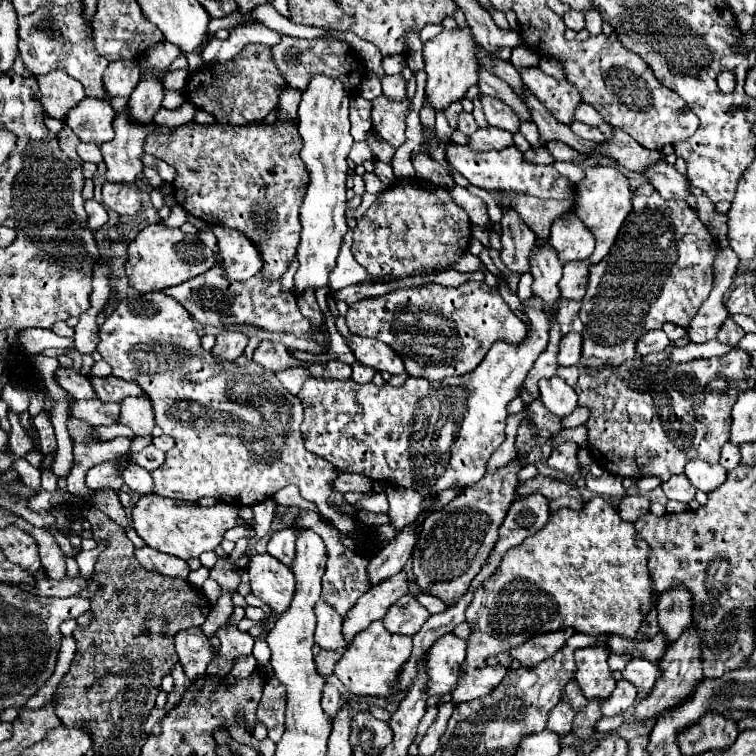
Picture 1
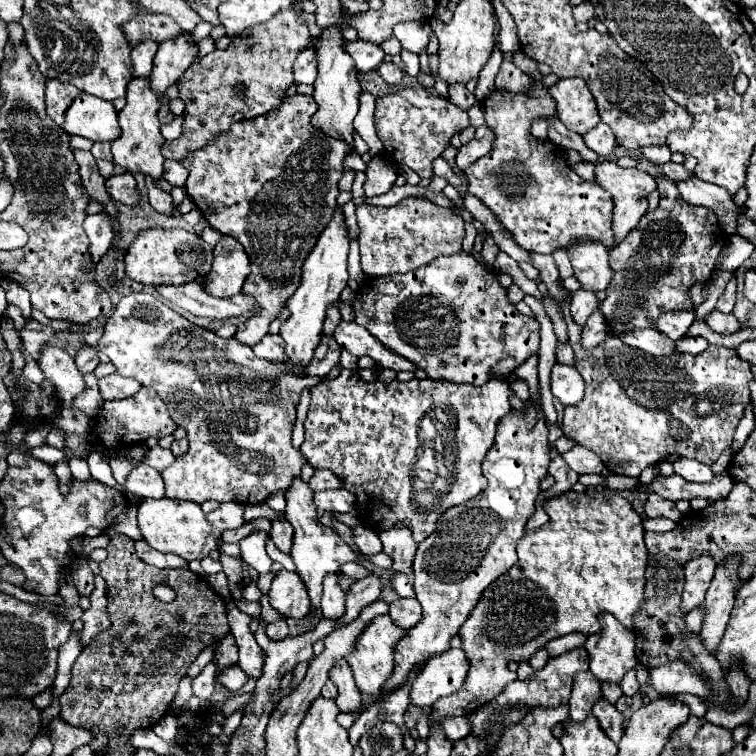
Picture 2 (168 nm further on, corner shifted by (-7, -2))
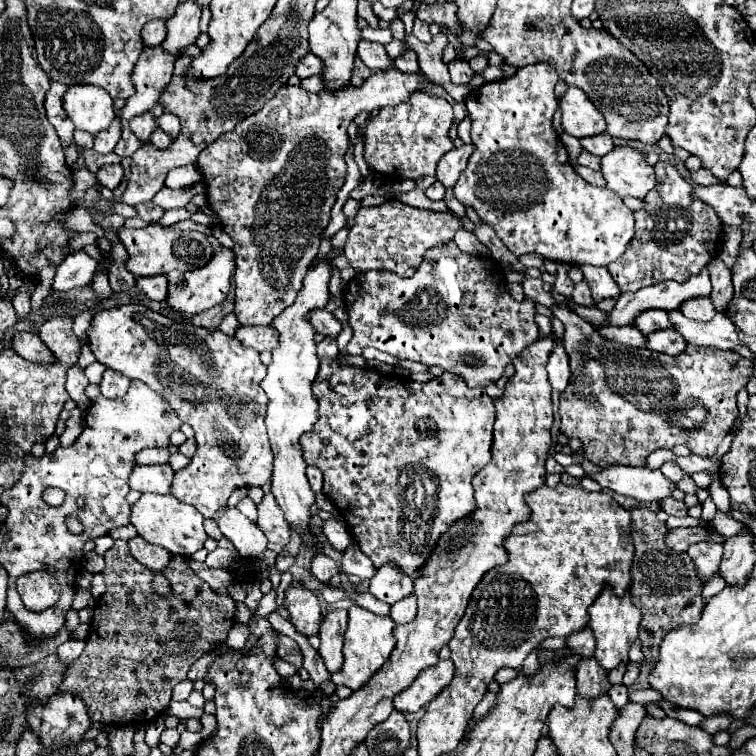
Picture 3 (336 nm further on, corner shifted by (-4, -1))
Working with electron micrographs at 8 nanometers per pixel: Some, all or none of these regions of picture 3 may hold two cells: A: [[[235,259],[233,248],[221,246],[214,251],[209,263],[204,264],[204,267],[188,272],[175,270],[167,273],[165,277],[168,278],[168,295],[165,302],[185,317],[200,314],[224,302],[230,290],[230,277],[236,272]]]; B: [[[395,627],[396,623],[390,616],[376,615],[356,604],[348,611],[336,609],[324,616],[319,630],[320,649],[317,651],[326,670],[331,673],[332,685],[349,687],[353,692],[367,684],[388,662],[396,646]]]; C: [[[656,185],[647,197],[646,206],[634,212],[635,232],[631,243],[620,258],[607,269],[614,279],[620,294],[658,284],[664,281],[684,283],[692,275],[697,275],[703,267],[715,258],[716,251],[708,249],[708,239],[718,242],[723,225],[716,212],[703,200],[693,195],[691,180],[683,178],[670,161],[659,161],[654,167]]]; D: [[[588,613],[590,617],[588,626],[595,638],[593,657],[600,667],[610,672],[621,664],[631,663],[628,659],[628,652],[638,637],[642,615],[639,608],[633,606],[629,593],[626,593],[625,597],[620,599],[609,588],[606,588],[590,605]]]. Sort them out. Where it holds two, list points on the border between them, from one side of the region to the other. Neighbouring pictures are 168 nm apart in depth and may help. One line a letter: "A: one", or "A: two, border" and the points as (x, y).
A: one
B: two, border (347, 611), (347, 621), (341, 649), (343, 662), (339, 669), (331, 674)
C: one
D: one

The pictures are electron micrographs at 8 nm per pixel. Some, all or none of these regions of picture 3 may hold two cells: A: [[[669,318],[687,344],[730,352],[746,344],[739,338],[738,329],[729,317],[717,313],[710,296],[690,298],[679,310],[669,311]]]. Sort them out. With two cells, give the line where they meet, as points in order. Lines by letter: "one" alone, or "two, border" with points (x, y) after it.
A: two, border (678, 310), (688, 318), (701, 321), (709, 320), (716, 312)

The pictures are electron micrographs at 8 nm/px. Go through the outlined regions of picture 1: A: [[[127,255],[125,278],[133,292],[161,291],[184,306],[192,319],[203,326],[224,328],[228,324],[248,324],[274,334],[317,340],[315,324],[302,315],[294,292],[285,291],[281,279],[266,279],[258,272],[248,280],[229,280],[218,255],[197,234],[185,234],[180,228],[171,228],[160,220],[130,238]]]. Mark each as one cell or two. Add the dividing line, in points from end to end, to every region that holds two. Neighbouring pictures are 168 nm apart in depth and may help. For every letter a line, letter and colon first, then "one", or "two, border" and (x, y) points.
A: two, border (217, 259), (202, 273), (160, 290)

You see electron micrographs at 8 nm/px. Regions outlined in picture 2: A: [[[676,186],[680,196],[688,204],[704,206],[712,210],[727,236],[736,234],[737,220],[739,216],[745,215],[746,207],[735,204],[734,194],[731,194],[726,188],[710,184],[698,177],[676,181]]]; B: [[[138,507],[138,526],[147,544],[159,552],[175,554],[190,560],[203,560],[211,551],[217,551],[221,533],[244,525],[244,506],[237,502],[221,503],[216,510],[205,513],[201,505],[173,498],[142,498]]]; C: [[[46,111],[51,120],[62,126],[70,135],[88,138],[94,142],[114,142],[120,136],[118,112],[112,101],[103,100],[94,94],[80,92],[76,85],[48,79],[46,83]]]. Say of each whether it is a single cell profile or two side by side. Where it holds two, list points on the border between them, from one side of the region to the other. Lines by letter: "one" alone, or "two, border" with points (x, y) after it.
A: one
B: one
C: two, border (80, 92), (64, 111), (62, 125)

